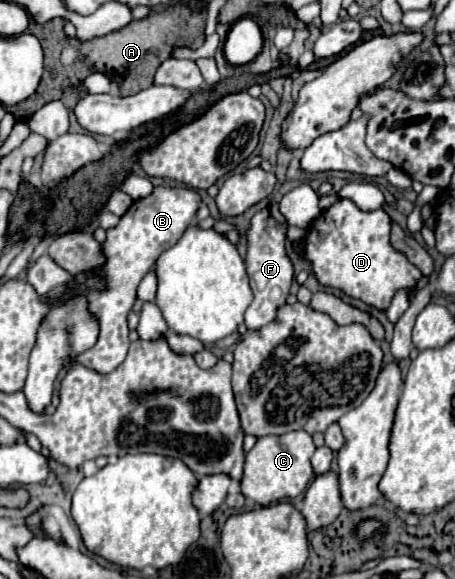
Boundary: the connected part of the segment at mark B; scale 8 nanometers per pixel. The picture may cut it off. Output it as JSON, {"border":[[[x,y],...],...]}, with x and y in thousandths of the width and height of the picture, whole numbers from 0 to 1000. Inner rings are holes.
{"border":[[[345,321],[332,339],[292,349],[279,370],[266,377],[257,394],[235,397],[235,415],[226,421],[226,439],[235,446],[226,459],[226,477],[235,487],[231,504],[187,504],[196,515],[196,532],[222,553],[222,573],[213,594],[174,611],[169,625],[213,642],[244,642],[253,639],[279,615],[284,601],[284,566],[279,566],[279,542],[301,515],[301,491],[310,480],[336,463],[341,449],[385,425],[385,418],[402,408],[402,401],[429,387],[429,370],[437,363],[442,342],[424,325],[358,325]]]}

